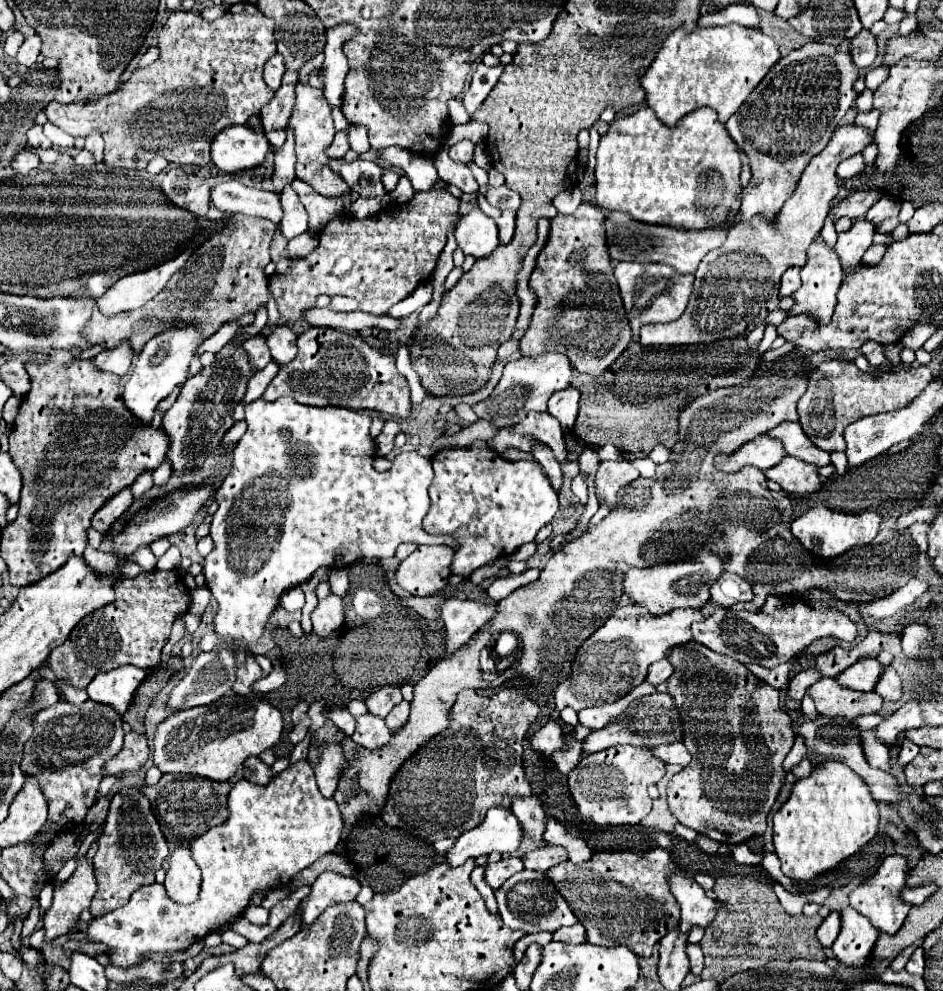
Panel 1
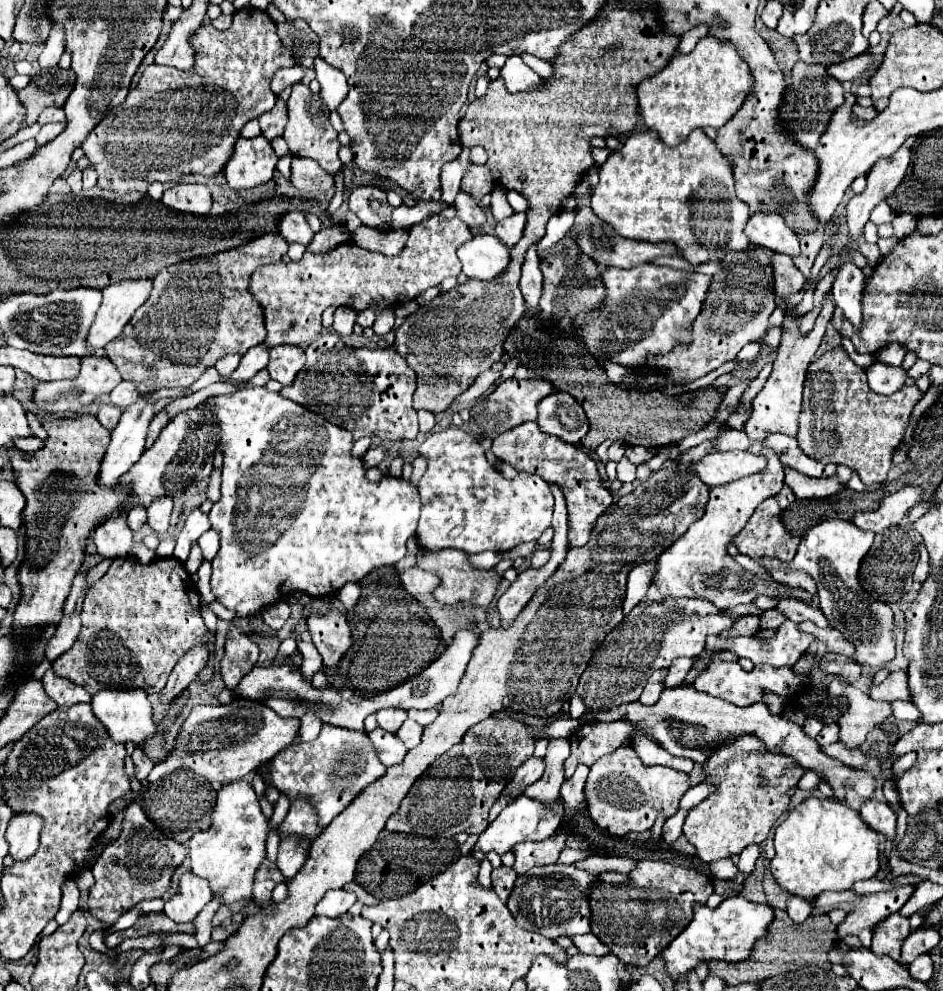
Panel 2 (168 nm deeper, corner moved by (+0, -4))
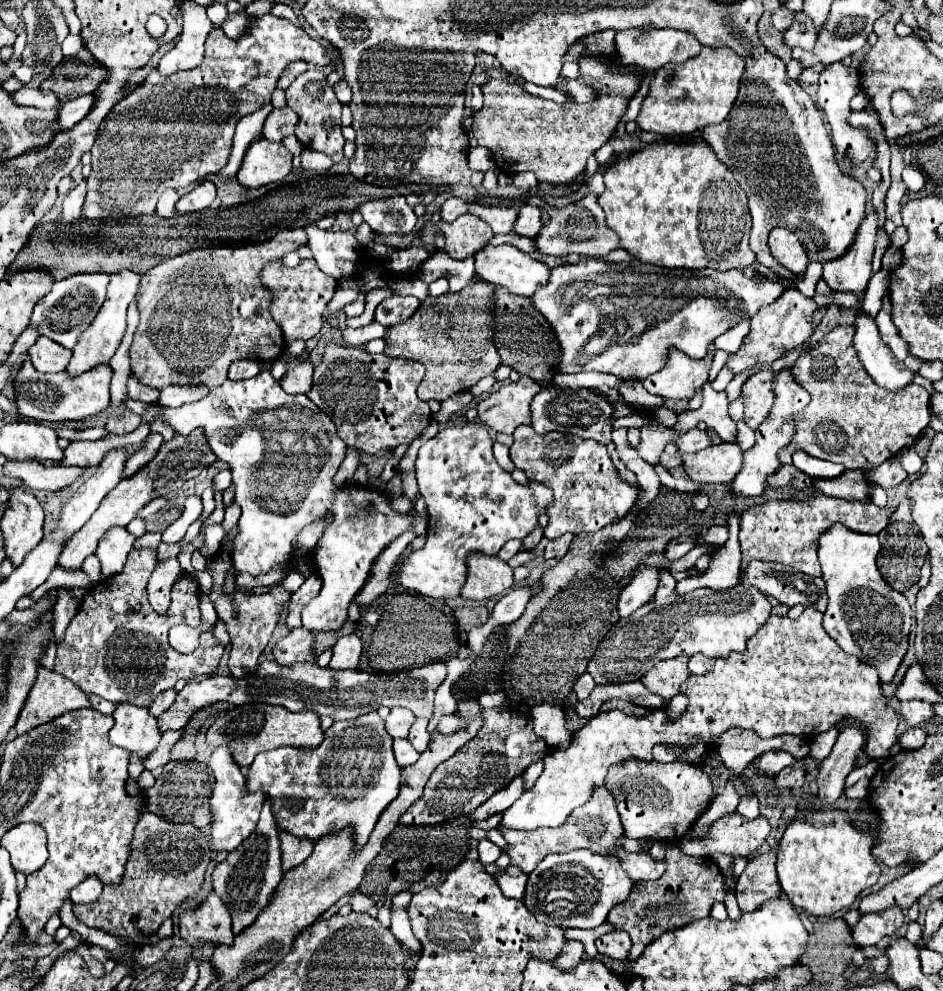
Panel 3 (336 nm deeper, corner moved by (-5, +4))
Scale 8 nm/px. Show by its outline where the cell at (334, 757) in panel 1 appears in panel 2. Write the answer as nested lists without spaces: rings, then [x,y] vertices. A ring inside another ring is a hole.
[[[324,725],[318,739],[310,743],[294,743],[278,751],[278,755],[270,761],[268,779],[264,779],[264,783],[284,793],[290,801],[310,799],[318,811],[318,827],[326,829],[332,819],[366,789],[366,785],[374,783],[384,773],[386,767],[380,763],[366,731]]]

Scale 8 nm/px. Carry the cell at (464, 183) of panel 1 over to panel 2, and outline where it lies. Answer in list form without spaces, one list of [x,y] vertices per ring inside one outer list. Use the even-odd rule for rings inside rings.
[[[460,191],[458,197],[456,197],[454,207],[456,207],[456,215],[458,215],[468,227],[472,227],[472,229],[482,229],[482,227],[486,225],[486,215],[484,215],[484,211],[480,209],[478,201],[474,201],[474,197],[470,197],[468,193],[462,193],[462,191]]]

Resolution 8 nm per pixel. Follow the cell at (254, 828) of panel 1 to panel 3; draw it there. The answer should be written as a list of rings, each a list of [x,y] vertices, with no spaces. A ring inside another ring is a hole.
[[[215,749],[209,765],[215,775],[215,789],[213,789],[213,797],[211,797],[213,823],[209,829],[209,837],[211,837],[211,845],[215,851],[231,853],[255,831],[265,795],[259,791],[251,793],[245,789],[245,777],[243,777],[243,773],[239,773],[239,767],[233,763],[233,759],[231,759],[231,755],[227,755],[227,751]]]

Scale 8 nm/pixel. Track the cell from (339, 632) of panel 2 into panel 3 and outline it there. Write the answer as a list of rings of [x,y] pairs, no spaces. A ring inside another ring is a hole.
[[[355,633],[341,635],[331,649],[333,649],[333,657],[329,663],[331,669],[357,669],[359,667],[363,645]]]

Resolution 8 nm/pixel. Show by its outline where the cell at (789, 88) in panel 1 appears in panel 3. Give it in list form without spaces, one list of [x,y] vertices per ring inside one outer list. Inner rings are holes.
[[[775,227],[769,233],[769,249],[771,255],[783,265],[787,267],[791,273],[803,273],[807,269],[807,253],[803,251],[801,241],[797,239],[797,235],[785,227]]]

